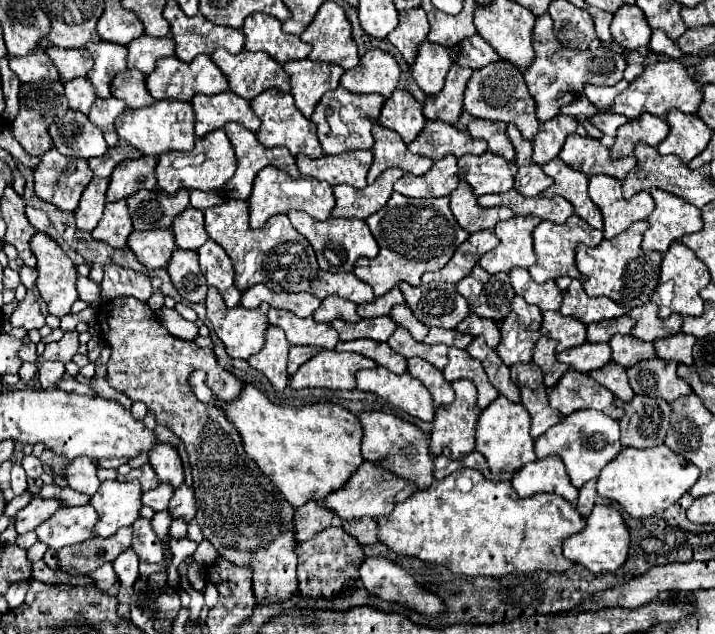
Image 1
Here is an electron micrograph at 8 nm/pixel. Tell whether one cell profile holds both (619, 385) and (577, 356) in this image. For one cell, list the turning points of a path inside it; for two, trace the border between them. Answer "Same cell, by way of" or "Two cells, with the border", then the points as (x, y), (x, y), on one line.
Two cells, with the border (589, 374), (591, 371), (602, 369), (603, 367), (605, 367), (605, 365), (607, 365), (607, 363), (609, 363), (609, 361), (612, 360)

